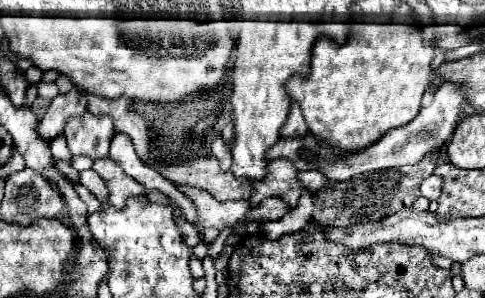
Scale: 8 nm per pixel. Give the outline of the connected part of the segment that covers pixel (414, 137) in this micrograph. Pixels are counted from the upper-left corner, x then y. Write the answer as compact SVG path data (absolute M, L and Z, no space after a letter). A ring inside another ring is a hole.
M443 82L439 86L439 90L435 92L433 102L427 108L421 108L421 112L417 114L417 118L413 122L409 122L407 126L389 130L379 142L375 142L373 146L369 146L367 150L353 154L353 156L345 156L339 158L335 164L329 166L321 166L317 168L321 174L325 174L329 180L349 180L351 176L363 174L367 170L381 170L381 168L395 168L395 166L403 166L403 164L411 164L411 162L419 162L425 154L433 152L435 148L443 146L449 142L457 120L461 116L461 104L465 104L465 96L459 92L459 86L451 84L451 82Z

